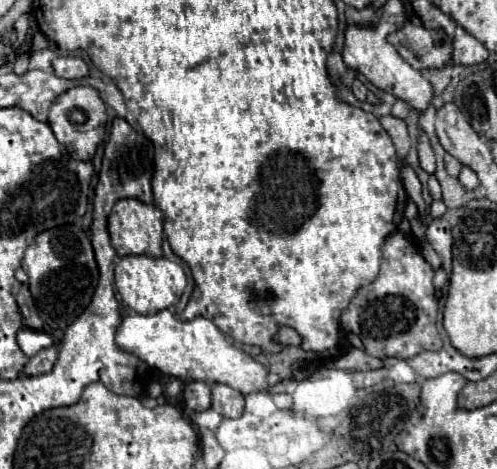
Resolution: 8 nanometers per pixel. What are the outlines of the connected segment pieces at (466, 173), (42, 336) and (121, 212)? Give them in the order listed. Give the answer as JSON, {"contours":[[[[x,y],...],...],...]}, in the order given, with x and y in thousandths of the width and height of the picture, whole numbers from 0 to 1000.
{"contours":[[[[930,356],[922,382],[926,382],[926,390],[930,390],[938,403],[958,403],[958,399],[962,399],[962,377],[958,377],[958,369],[954,369],[946,356]]],[[[40,701],[40,706],[36,706],[36,736],[40,736],[40,744],[44,744],[56,761],[64,761],[64,757],[72,757],[80,744],[101,740],[101,736],[105,736],[105,723],[101,723],[93,710],[85,710],[85,706]]],[[[245,424],[229,437],[217,463],[217,497],[225,527],[241,548],[249,544],[326,544],[326,505],[330,505],[330,454],[314,437],[286,433],[278,424]]]]}

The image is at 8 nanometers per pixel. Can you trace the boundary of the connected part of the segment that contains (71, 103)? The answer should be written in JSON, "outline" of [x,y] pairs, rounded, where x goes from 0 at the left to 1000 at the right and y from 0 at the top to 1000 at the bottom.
{"outline":[[[157,181],[157,186],[129,194],[129,203],[113,207],[113,215],[101,228],[97,262],[101,262],[113,296],[141,322],[141,330],[149,339],[181,343],[213,284],[213,228],[189,186]]]}

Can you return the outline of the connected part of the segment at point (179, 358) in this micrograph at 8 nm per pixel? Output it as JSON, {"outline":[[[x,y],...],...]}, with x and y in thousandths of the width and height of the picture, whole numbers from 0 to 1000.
{"outline":[[[338,659],[310,672],[258,672],[233,710],[233,731],[249,748],[278,757],[302,783],[366,812],[451,817],[487,842],[519,834],[547,838],[543,829],[551,825],[551,817],[539,808],[539,783],[463,731],[451,710],[414,676],[366,684]]]}

